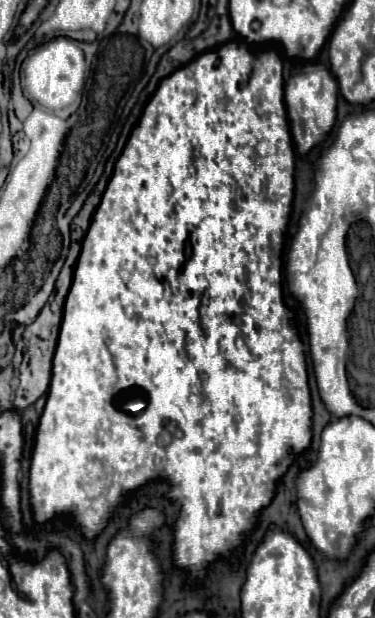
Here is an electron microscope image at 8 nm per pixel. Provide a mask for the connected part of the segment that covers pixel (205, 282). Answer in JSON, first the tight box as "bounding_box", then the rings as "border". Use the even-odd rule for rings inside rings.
{"bounding_box":[29,40,311,578],"border":[[[229,40],[217,50],[195,56],[189,64],[159,82],[139,124],[133,128],[119,160],[115,162],[113,176],[83,240],[73,286],[65,300],[47,404],[39,420],[31,457],[29,490],[35,520],[49,520],[55,514],[71,512],[75,514],[83,534],[93,538],[105,528],[115,504],[123,502],[121,494],[143,486],[147,480],[165,478],[171,484],[169,498],[181,504],[181,518],[175,524],[173,544],[177,566],[189,570],[193,578],[203,578],[205,566],[213,562],[217,554],[229,554],[245,540],[259,510],[271,502],[277,478],[287,472],[295,454],[311,444],[311,396],[307,386],[305,352],[295,328],[293,310],[285,304],[281,284],[281,258],[293,202],[293,158],[293,140],[283,100],[283,58],[275,48],[255,50],[247,42]],[[119,404],[145,404],[145,408],[135,416],[127,414],[125,406]]]}

